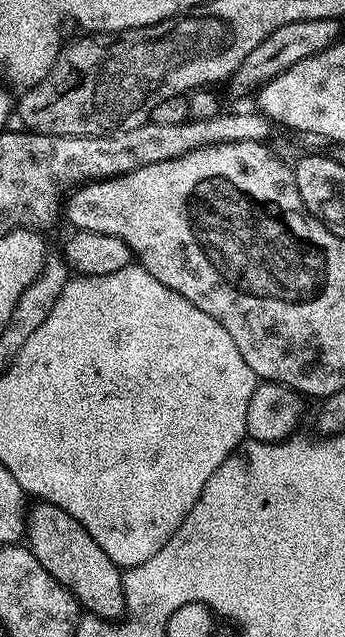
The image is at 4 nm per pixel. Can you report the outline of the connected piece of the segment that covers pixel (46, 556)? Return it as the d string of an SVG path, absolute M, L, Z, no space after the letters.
M49 502L34 506L37 507L34 510L32 507L27 514L27 548L35 560L47 568L47 572L60 586L66 586L72 592L78 607L86 615L106 620L120 619L117 617L126 613L121 583L122 567L116 566L111 556L107 556L107 552L103 552L103 548L91 540L87 528L83 528L79 520Z

